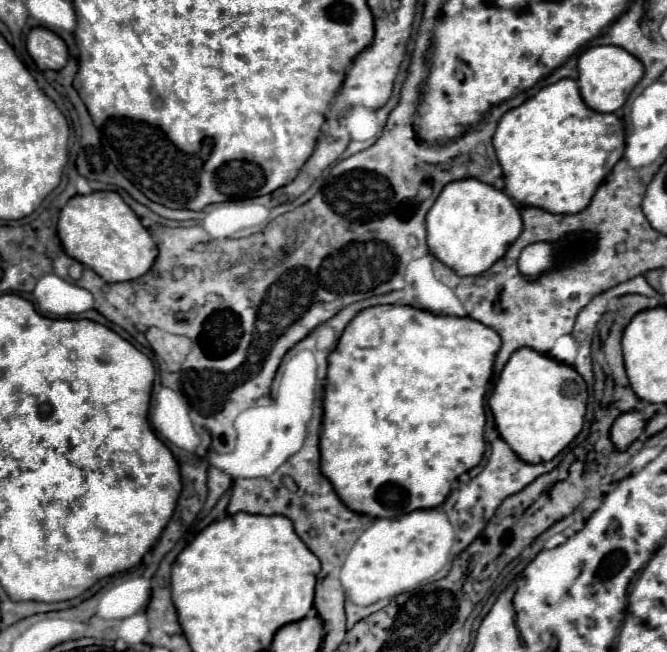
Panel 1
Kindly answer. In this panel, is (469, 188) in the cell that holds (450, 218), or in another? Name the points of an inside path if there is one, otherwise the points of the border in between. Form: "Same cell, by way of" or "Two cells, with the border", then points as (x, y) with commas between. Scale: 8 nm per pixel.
Same cell, by way of (465, 202)

